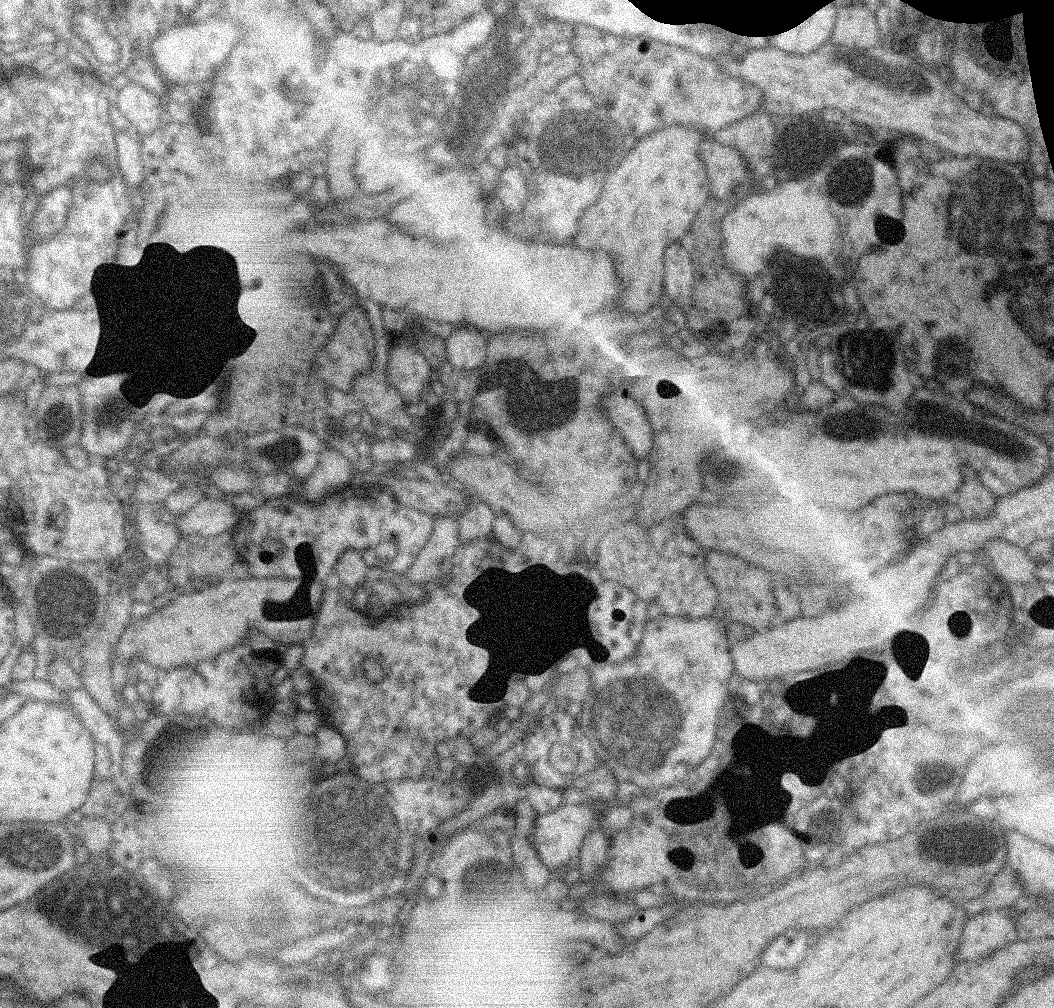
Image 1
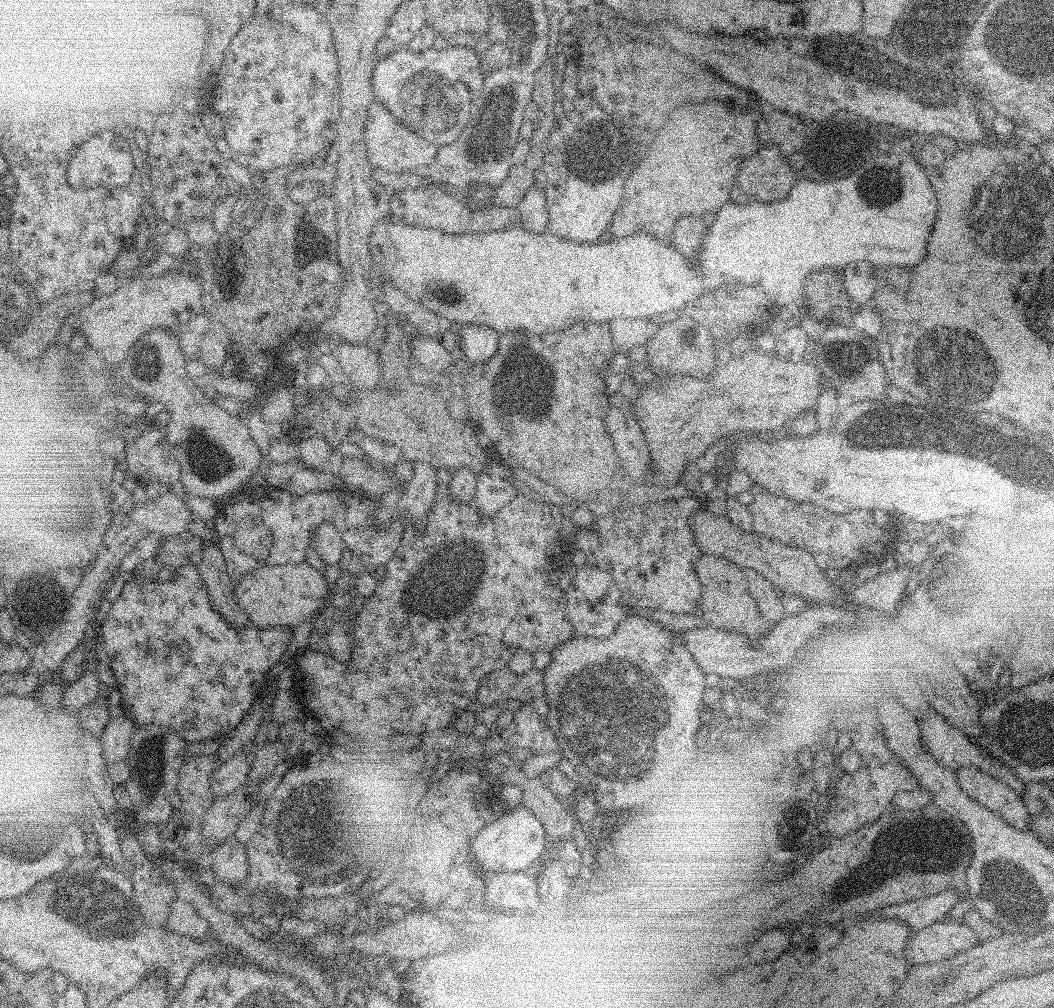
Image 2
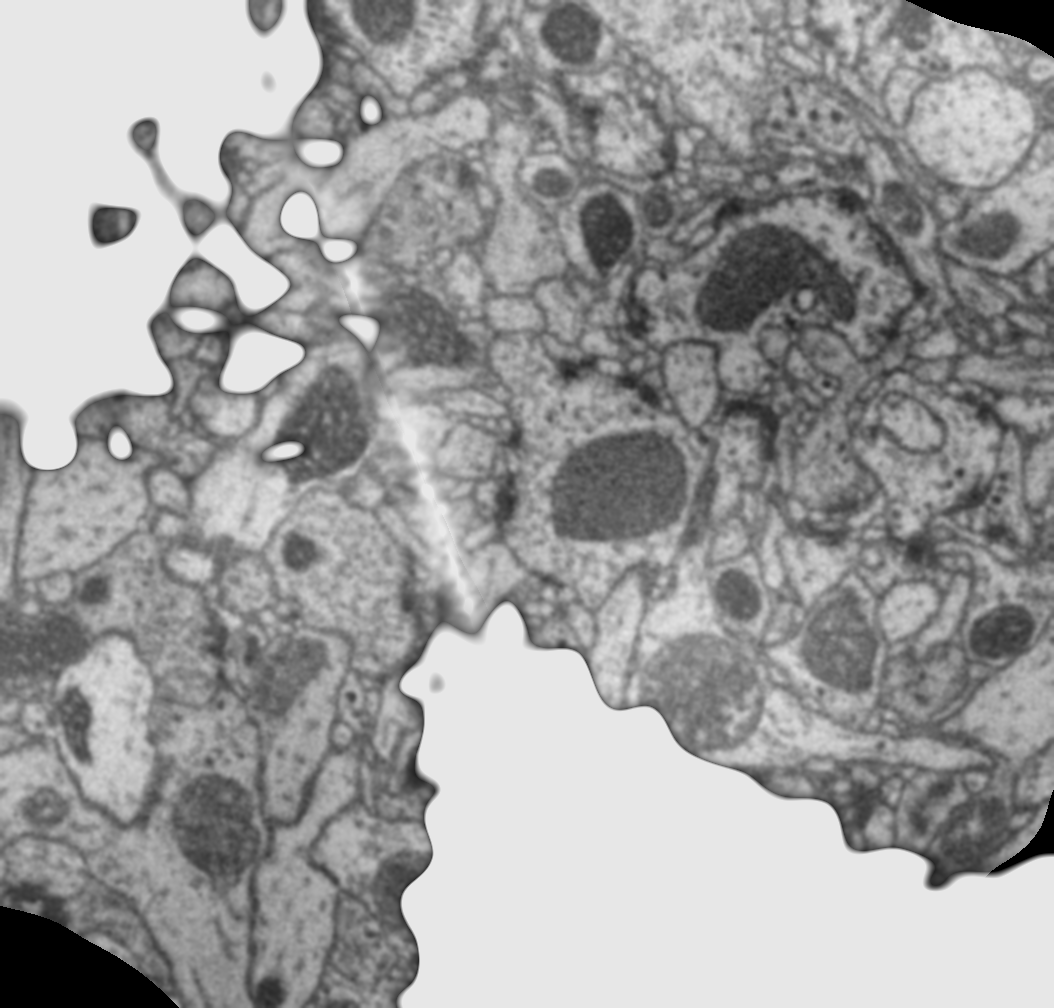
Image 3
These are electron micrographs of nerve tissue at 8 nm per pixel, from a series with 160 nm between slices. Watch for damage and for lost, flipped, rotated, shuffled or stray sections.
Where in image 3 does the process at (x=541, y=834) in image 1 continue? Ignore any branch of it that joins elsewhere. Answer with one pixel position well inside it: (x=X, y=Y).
(x=905, y=610)

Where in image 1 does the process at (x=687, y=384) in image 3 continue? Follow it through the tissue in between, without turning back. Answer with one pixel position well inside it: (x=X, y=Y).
(x=193, y=627)

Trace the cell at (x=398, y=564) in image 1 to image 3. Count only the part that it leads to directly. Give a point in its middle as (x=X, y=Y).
(x=812, y=259)

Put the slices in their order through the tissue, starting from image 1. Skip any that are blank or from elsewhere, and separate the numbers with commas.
1, 2, 3

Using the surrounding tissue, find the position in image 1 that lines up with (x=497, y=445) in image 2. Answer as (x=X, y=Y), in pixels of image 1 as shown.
(x=519, y=449)

